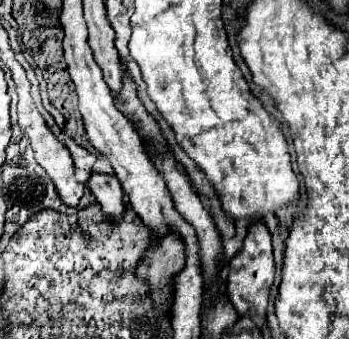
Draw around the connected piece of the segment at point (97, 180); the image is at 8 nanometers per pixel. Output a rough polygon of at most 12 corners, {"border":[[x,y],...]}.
{"border":[[94,172],[86,186],[106,220],[118,224],[126,210],[118,178]]}

